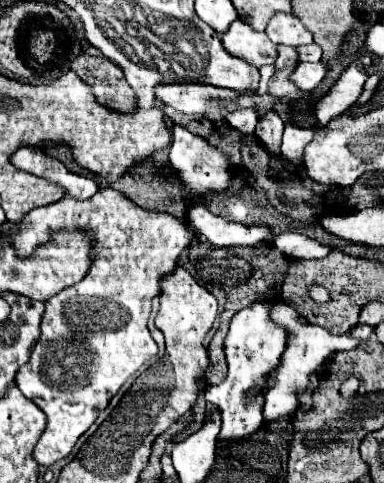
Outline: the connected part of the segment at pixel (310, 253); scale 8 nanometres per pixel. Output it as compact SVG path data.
M281 234L275 238L275 248L279 248L287 258L323 258L331 252L329 246L321 246L319 242L303 236L303 234Z

